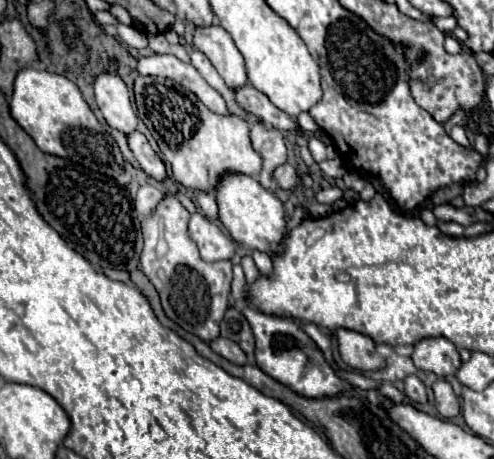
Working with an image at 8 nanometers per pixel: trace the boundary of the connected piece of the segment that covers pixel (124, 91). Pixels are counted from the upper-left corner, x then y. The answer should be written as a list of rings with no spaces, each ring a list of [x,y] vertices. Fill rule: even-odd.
[[[100,74],[94,82],[94,96],[96,96],[96,104],[110,128],[114,128],[126,136],[136,130],[138,118],[132,110],[128,88],[120,80],[120,76]]]

